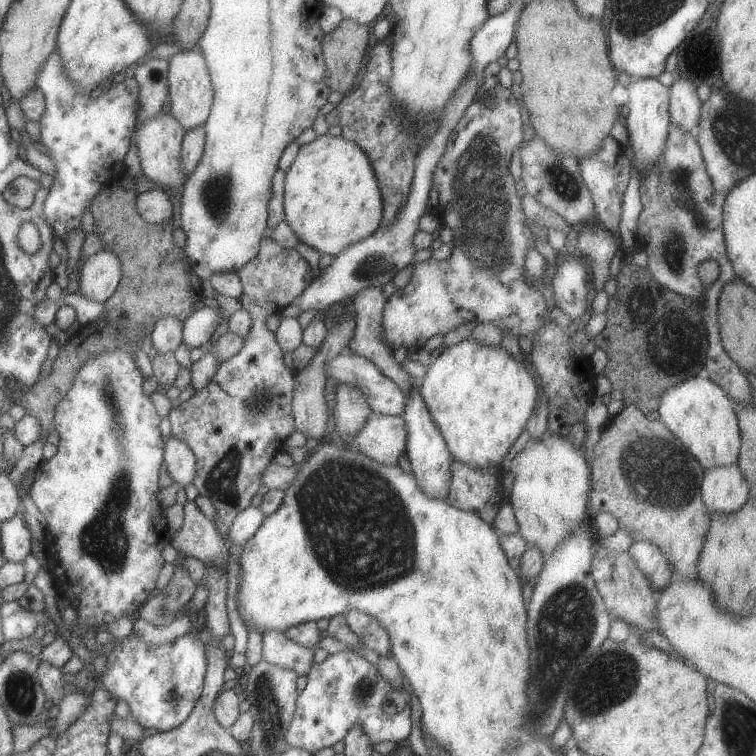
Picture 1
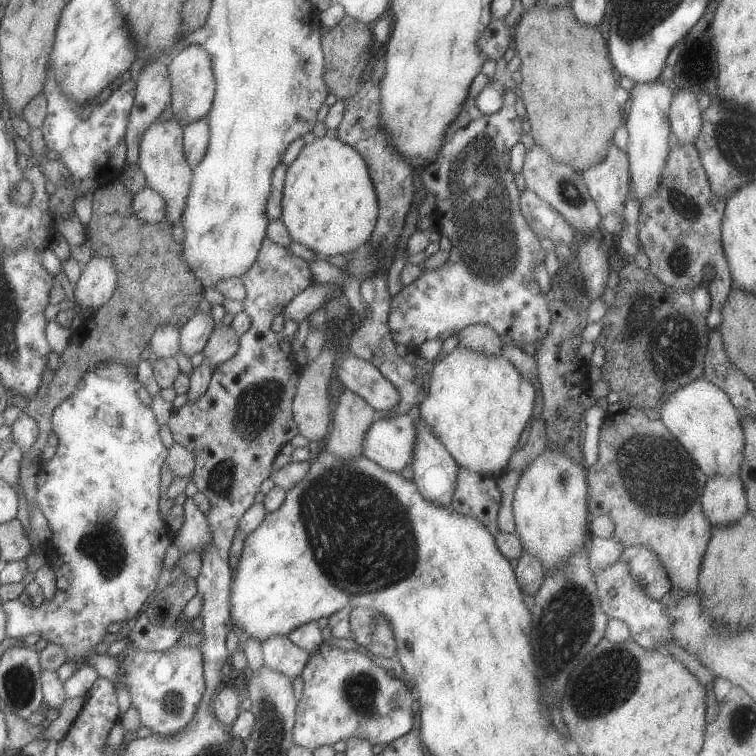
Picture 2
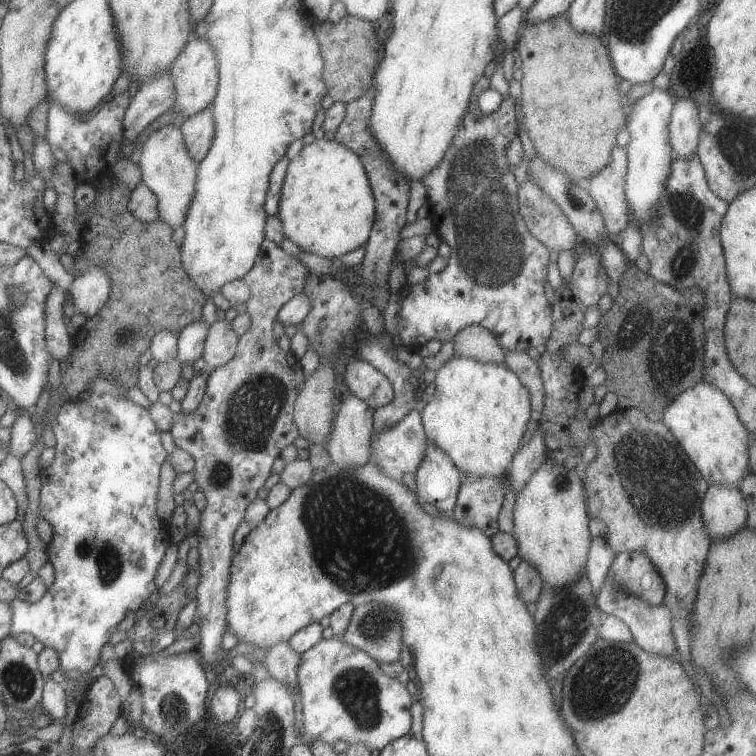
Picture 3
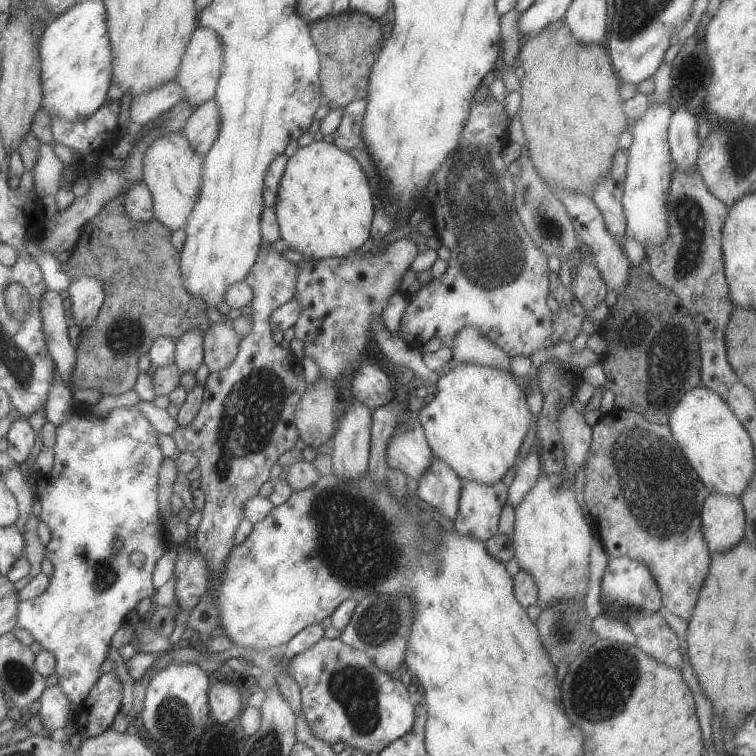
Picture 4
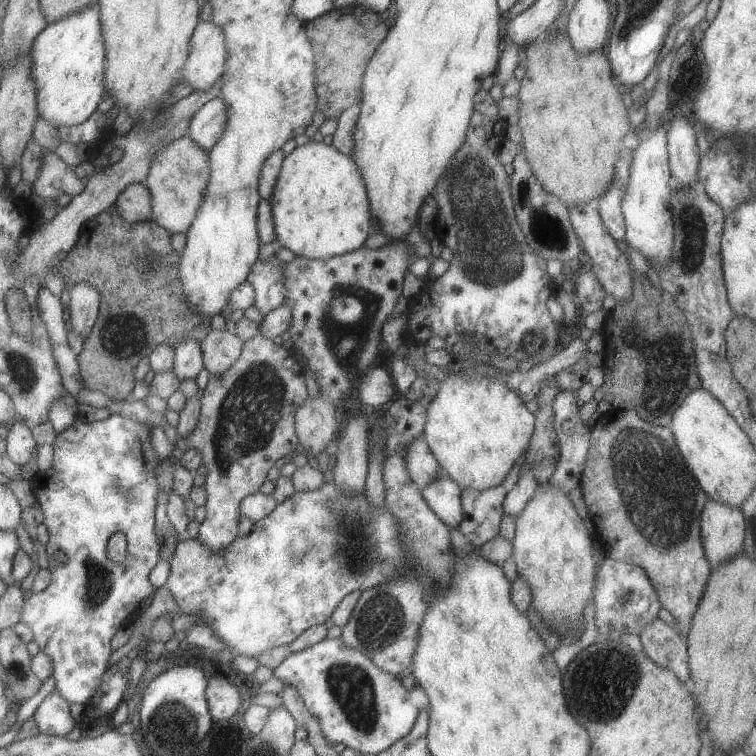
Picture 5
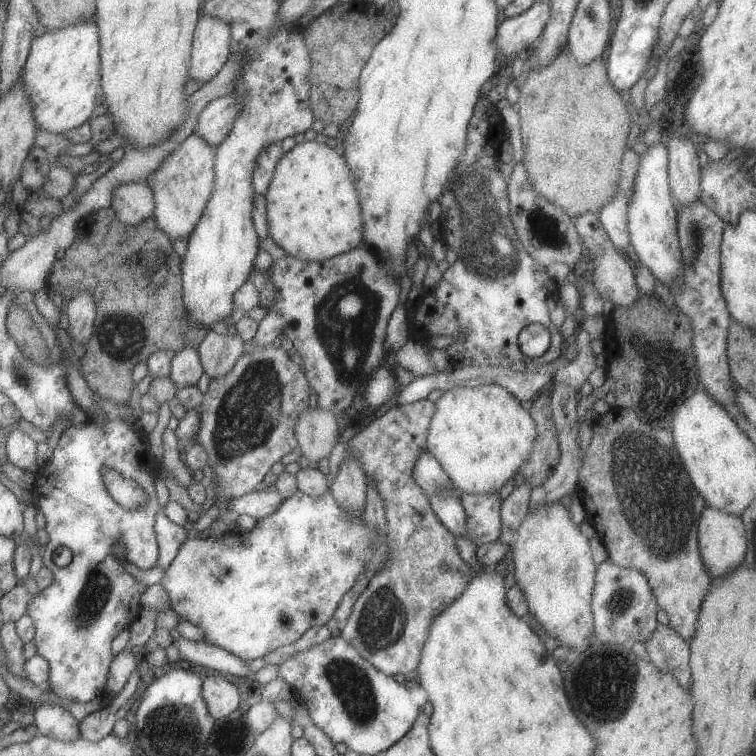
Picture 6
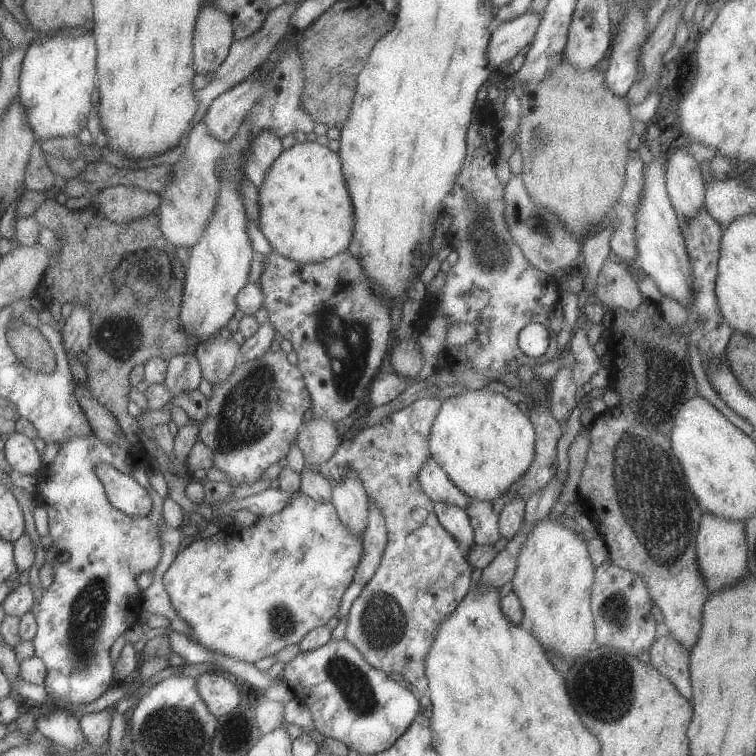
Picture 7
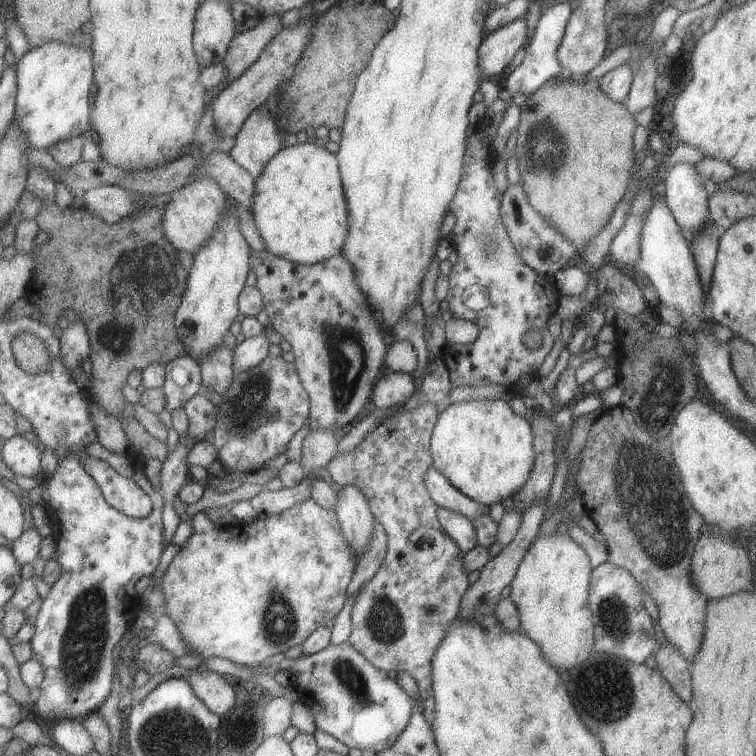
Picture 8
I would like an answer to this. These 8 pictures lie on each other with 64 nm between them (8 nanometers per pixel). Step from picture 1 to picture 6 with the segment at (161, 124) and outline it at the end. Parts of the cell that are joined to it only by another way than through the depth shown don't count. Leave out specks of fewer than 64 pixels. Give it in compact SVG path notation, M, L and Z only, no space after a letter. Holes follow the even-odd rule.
M192 132L175 150L150 172L149 188L153 192L152 217L157 228L169 236L170 241L188 240L213 190L215 147L203 142Z

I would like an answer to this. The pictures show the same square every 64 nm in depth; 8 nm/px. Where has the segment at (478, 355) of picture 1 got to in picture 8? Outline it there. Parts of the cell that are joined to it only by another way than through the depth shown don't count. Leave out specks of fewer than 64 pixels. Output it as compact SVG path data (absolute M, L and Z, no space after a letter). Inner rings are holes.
M497 400L449 404L438 414L430 437L432 466L470 500L489 508L523 487L534 464L530 424Z

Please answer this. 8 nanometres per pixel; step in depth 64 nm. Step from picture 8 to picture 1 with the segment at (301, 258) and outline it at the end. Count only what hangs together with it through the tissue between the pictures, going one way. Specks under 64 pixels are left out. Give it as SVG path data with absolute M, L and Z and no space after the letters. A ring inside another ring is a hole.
M318 136L313 142L299 147L297 156L284 174L284 220L299 242L314 248L320 255L335 257L348 245L370 236L380 226L383 200L375 172L363 150L352 141L341 136Z

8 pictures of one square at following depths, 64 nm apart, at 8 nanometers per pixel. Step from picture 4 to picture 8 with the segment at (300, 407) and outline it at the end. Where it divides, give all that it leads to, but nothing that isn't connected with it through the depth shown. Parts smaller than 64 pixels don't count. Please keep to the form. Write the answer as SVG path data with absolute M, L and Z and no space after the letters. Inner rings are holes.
M331 429L309 430L301 442L300 466L305 472L323 467L338 454L337 444Z

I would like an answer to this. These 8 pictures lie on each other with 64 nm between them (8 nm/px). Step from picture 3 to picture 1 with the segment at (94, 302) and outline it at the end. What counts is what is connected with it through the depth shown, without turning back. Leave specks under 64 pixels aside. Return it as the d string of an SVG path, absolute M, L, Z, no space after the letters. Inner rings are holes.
M107 250L84 259L77 273L81 295L102 304L114 295L122 276L117 256Z

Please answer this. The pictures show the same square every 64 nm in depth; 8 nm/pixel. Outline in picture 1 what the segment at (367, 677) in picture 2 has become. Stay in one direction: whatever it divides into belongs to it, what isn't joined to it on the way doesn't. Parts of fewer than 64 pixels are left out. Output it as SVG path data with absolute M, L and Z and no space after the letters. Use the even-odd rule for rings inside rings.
M340 651L328 655L323 663L311 666L307 674L307 685L297 696L292 720L284 737L287 747L302 749L313 755L323 748L333 747L356 723L361 726L363 733L371 740L372 744L376 745L383 741L393 741L397 744L406 742L411 733L409 704L398 714L392 713L386 705L387 692L391 690L392 686L377 673L367 658L355 651Z

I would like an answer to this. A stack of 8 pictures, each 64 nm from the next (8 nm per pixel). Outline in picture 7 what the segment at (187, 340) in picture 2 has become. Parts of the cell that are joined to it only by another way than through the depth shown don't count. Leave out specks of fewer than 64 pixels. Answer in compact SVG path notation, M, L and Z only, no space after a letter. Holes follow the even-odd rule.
M194 354L172 356L167 360L163 386L171 398L197 390L201 379L200 366Z

